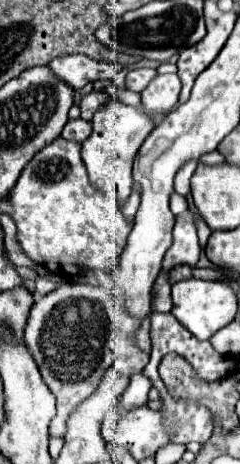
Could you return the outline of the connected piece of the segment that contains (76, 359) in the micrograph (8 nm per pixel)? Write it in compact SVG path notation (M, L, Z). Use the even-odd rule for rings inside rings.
M65 282L47 296L35 300L25 324L25 342L45 384L57 398L57 414L49 424L51 436L65 436L67 416L81 400L95 392L109 366L115 366L127 376L145 368L149 354L141 352L131 342L139 324L139 320L121 312L113 296L105 296L105 288L89 284Z

